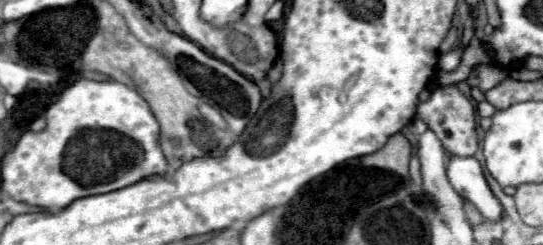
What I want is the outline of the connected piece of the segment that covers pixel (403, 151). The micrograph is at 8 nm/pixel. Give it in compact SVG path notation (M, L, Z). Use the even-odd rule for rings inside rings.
M403 134L391 136L381 150L361 158L363 166L391 170L403 178L409 176L409 160L411 160L411 142Z

